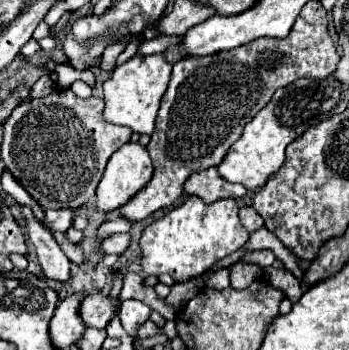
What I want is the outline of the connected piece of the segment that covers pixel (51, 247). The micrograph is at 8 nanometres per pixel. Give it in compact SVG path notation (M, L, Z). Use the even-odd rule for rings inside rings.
M19 205L19 209L21 209L21 219L25 221L29 243L33 245L33 249L37 253L37 259L43 267L43 273L51 281L67 281L71 261L65 257L65 253L57 245L53 233L47 231L45 225L33 215L29 205Z

